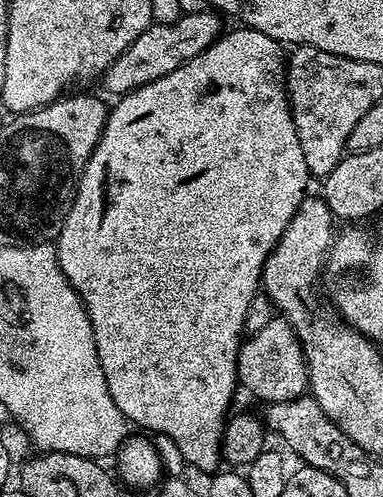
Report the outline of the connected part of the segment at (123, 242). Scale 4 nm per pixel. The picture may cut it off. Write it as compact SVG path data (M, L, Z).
M237 28L229 34L223 33L211 46L204 48L200 56L196 56L190 62L185 62L176 72L168 72L168 76L160 76L160 80L152 80L143 86L137 86L132 92L121 95L117 99L115 106L109 107L106 116L106 127L88 160L88 164L82 169L82 175L78 177L78 191L74 194L74 203L70 205L68 216L60 228L56 239L56 249L58 252L58 263L68 276L72 288L82 297L84 308L88 312L88 320L92 324L92 336L96 340L96 352L100 356L100 368L104 368L104 380L108 380L108 392L112 392L112 400L116 400L116 408L126 417L127 423L143 426L151 435L163 434L173 440L180 448L184 456L187 467L198 470L210 470L214 472L219 469L218 462L222 458L222 432L226 425L226 419L231 413L230 401L234 398L234 386L239 385L238 381L238 350L244 341L244 315L248 312L248 304L252 304L252 296L259 293L262 280L262 269L266 263L266 258L276 248L280 236L288 228L294 213L298 211L298 205L303 198L307 197L306 181L311 181L312 175L308 164L304 160L304 151L300 148L300 136L296 136L296 124L292 120L290 111L290 99L286 97L286 64L287 55L284 53L283 43L272 40L272 36L264 36L264 32L251 30L249 28Z

